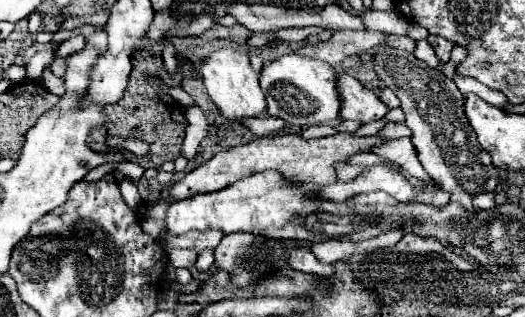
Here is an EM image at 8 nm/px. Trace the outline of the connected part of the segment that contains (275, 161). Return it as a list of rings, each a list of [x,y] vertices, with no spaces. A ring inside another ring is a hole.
[[[338,132],[326,138],[318,140],[304,140],[300,134],[270,134],[264,138],[256,138],[248,144],[230,148],[226,152],[218,152],[212,160],[202,164],[200,168],[188,172],[182,182],[178,182],[170,194],[176,200],[190,198],[194,194],[206,194],[214,190],[222,190],[230,186],[232,182],[240,178],[248,178],[252,174],[264,172],[264,170],[276,170],[286,176],[286,180],[292,182],[304,182],[304,184],[316,184],[316,186],[328,186],[330,182],[336,182],[336,170],[334,164],[346,162],[350,156],[360,154],[360,152],[370,152],[376,146],[382,146],[386,140],[380,136],[368,136],[368,138],[358,138],[348,132]]]

